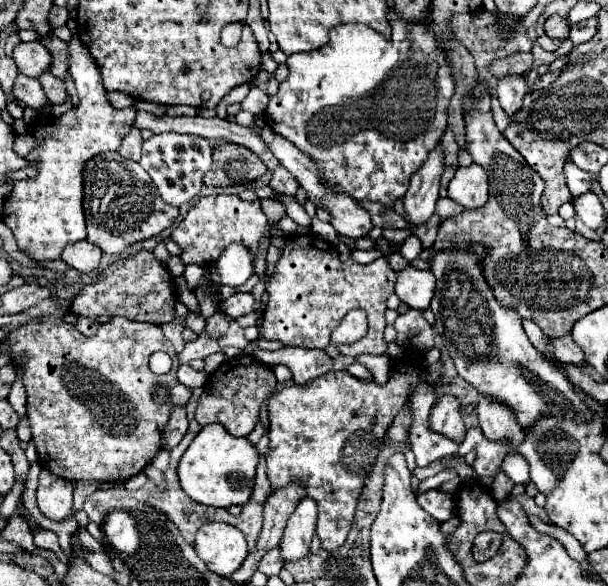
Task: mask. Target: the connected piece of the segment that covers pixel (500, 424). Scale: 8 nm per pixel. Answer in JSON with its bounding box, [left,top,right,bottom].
[477,397,525,445]

